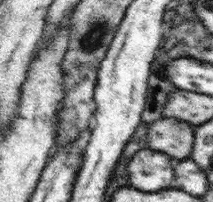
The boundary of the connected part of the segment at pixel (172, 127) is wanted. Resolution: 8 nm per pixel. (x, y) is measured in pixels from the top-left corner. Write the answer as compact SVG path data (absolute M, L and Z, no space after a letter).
M175 118L154 121L147 127L148 147L169 154L174 159L186 159L192 155L195 130L191 124Z

